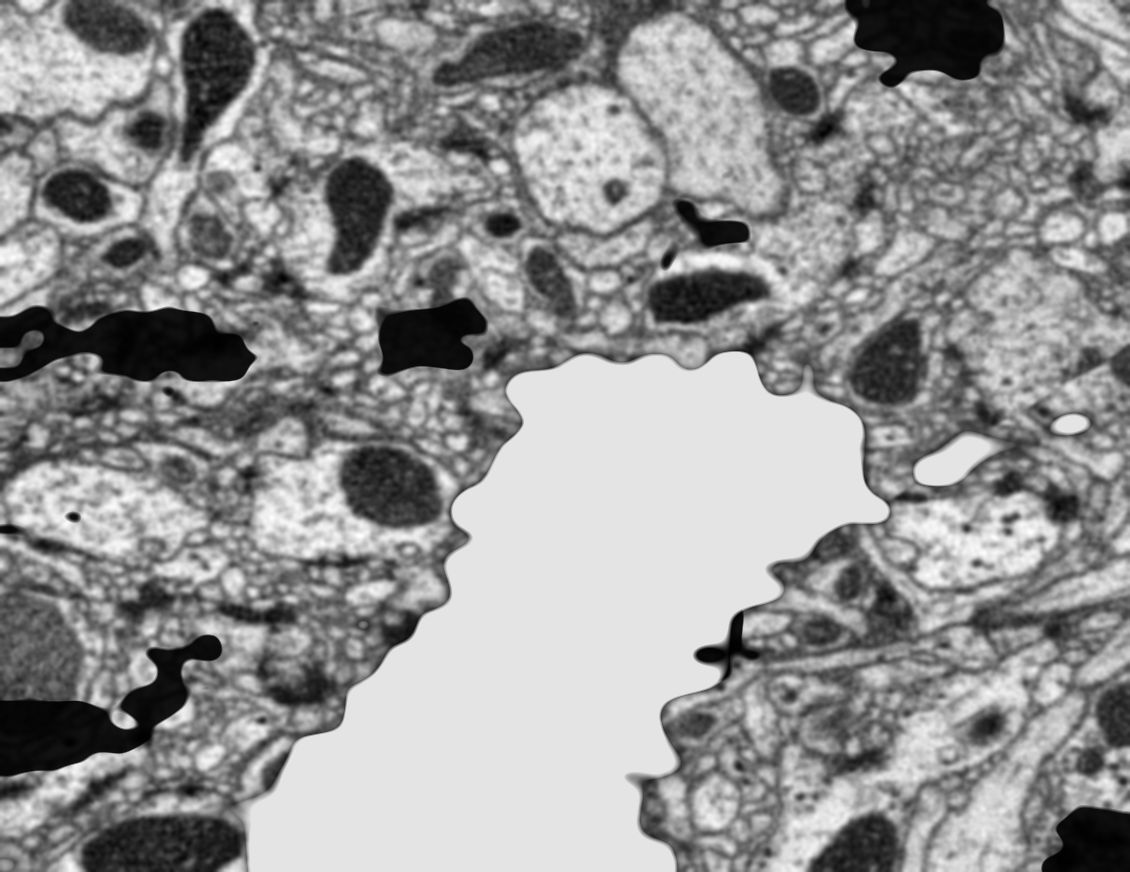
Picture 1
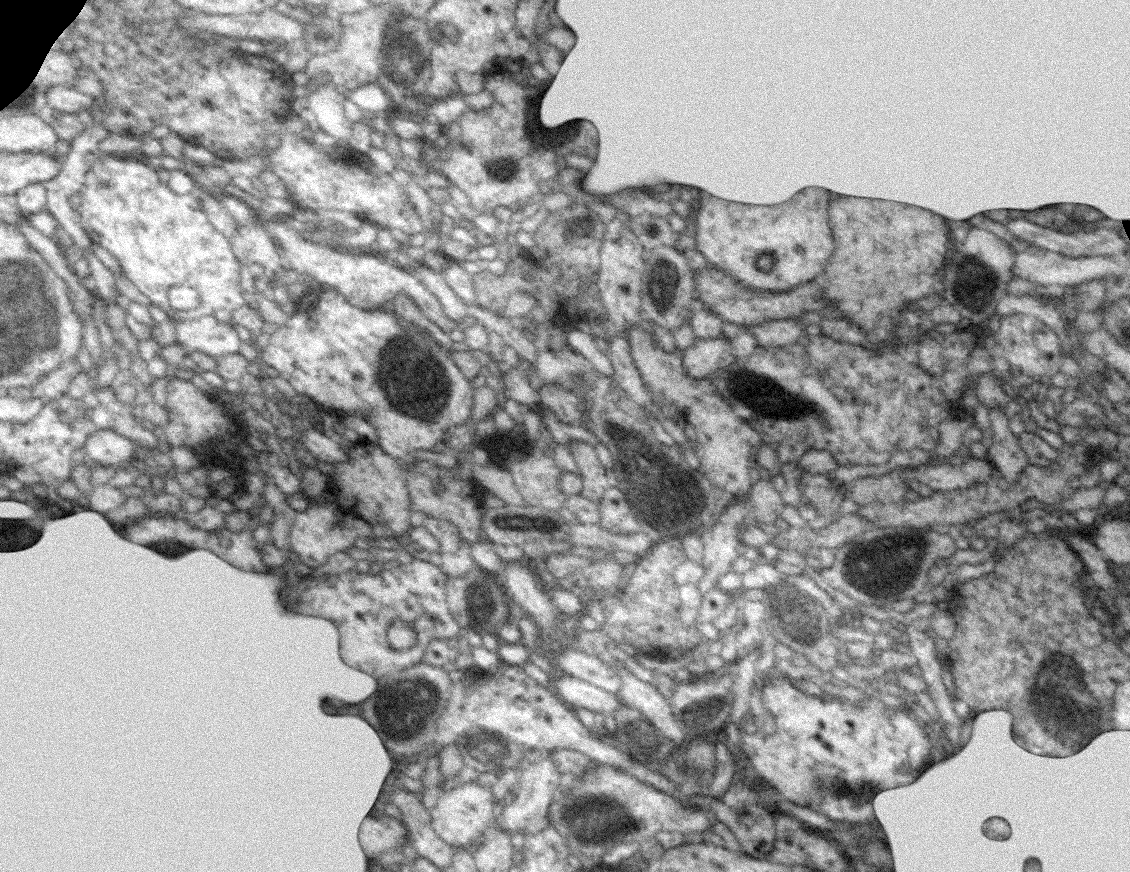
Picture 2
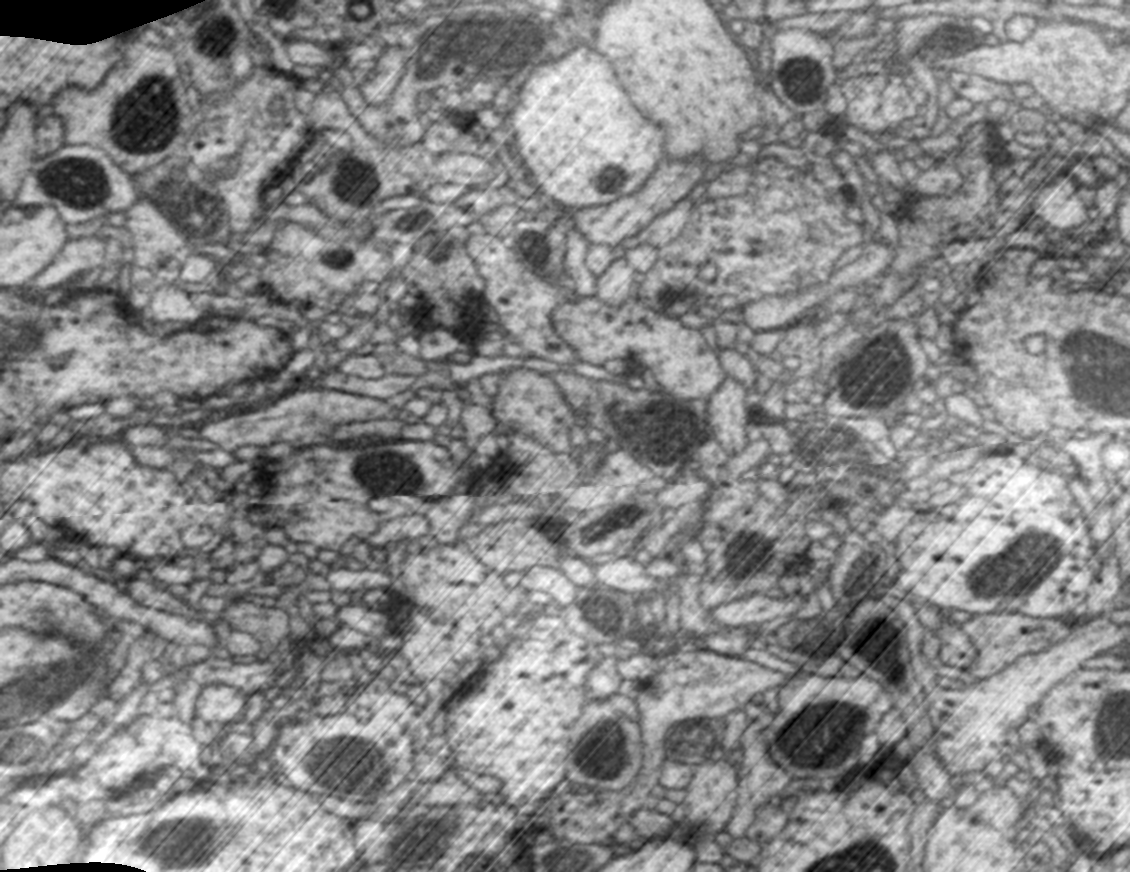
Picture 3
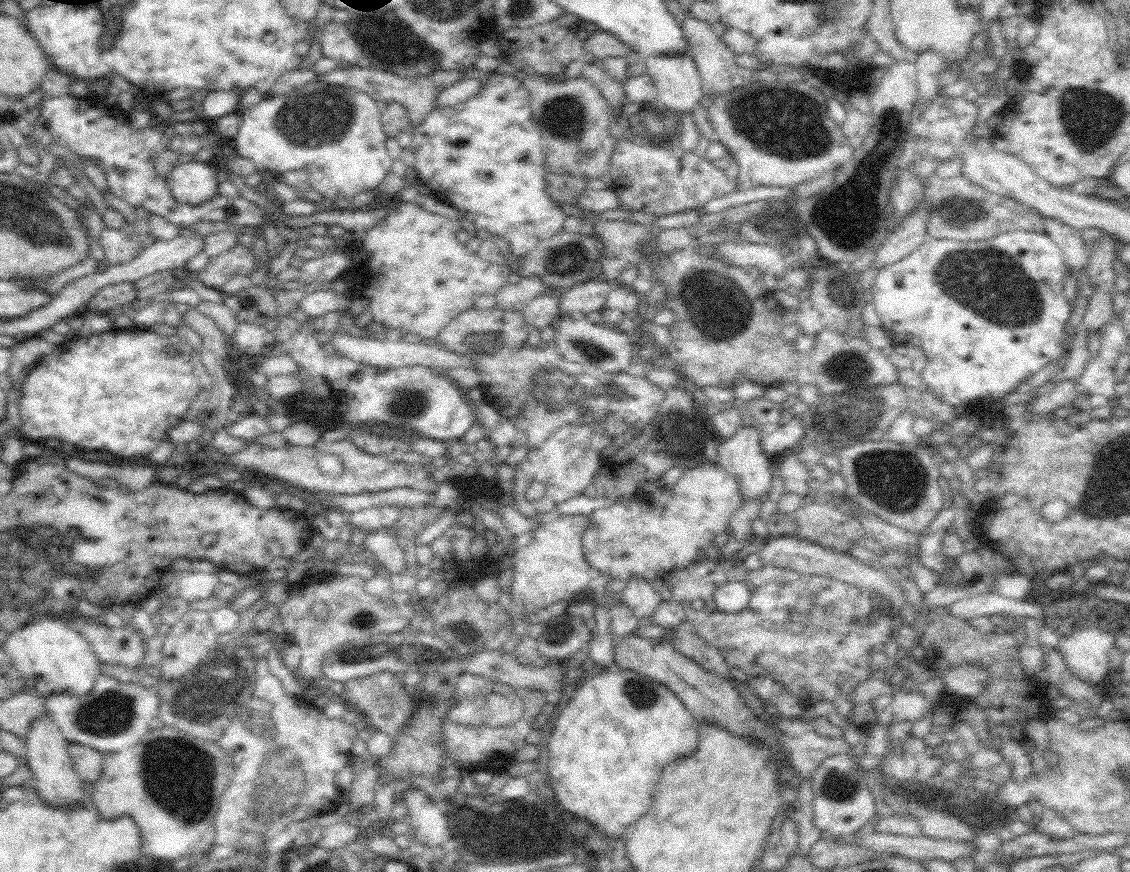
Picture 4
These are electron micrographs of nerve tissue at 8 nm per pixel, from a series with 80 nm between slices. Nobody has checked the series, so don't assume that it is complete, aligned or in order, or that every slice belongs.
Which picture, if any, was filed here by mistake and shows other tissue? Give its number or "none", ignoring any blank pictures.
none

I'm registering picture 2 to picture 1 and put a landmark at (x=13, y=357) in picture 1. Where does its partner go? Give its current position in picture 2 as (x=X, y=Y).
(x=174, y=61)

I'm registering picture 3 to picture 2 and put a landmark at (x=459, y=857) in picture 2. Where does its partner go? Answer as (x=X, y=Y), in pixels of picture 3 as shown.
(x=735, y=842)

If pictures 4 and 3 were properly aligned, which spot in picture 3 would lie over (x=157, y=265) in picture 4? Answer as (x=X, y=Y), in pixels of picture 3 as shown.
(x=186, y=623)

